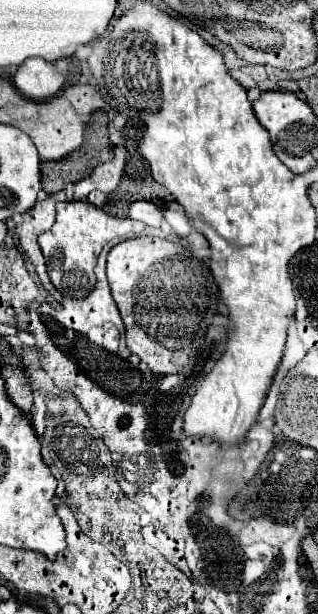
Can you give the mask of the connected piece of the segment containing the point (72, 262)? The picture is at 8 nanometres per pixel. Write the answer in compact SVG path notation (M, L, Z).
M76 201L76 203L56 203L56 223L38 237L38 243L42 247L42 253L46 257L46 267L52 283L58 291L62 291L68 297L86 297L94 285L96 285L96 259L102 251L102 247L112 237L136 237L142 231L140 223L132 223L130 219L116 219L108 213L104 213L100 207L88 203L88 201Z

